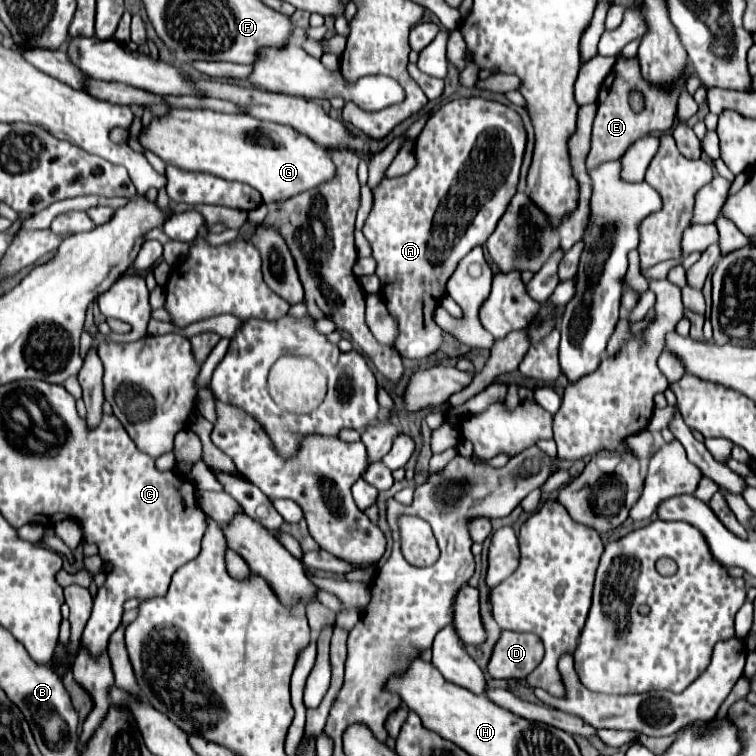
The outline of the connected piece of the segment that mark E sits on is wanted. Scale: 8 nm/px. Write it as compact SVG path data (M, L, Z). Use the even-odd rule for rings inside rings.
M619 53L617 61L613 65L613 71L607 75L607 79L603 81L601 91L599 91L597 115L595 115L595 121L593 121L593 137L591 137L591 151L589 151L589 157L587 157L587 167L599 167L601 163L621 159L623 153L627 151L627 147L643 135L649 135L649 133L655 133L655 131L657 133L669 131L675 123L679 95L681 95L685 79L689 75L691 75L691 71L687 69L675 83L671 83L667 87L653 85L641 75L641 67L639 67L637 57L625 59ZM633 89L637 89L645 95L645 109L641 113L635 113L629 107L629 91L633 91Z

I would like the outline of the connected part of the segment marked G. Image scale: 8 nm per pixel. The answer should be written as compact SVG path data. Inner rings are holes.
M173 107L165 115L153 117L151 123L141 129L139 143L145 149L159 155L165 163L171 163L179 169L213 173L221 179L249 183L251 187L255 187L261 193L263 203L285 201L291 195L297 195L301 191L317 187L319 183L325 183L327 179L333 179L333 173L335 173L335 165L329 159L327 151L321 145L317 145L315 141L311 141L307 135L295 131L293 127L269 123L269 121L265 123L265 121L259 121L259 119L255 119L251 115L243 115L243 113L217 113L217 111L209 111L209 109L177 109L177 107Z

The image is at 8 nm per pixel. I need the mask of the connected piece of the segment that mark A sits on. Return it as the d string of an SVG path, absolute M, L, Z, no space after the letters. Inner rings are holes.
M481 97L455 99L437 109L415 139L417 165L407 175L385 179L371 189L373 209L365 219L363 233L373 247L383 301L399 323L399 337L395 341L399 355L409 359L425 359L441 347L443 331L435 325L433 317L441 297L445 295L445 283L455 271L457 263L473 247L487 241L507 209L507 203L515 195L525 141L527 135L521 117L511 107Z

